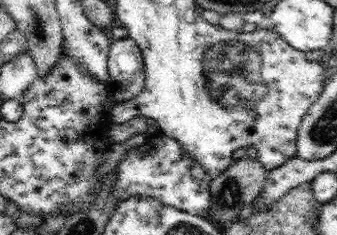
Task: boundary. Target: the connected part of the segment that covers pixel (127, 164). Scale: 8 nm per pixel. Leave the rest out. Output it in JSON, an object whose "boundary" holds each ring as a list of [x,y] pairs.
{"boundary":[[[161,135],[154,136],[158,153],[146,152],[145,147],[130,150],[115,170],[114,199],[118,202],[129,197],[151,197],[168,207],[178,208],[202,218],[209,218],[211,206],[210,175],[192,159],[176,140]]]}

